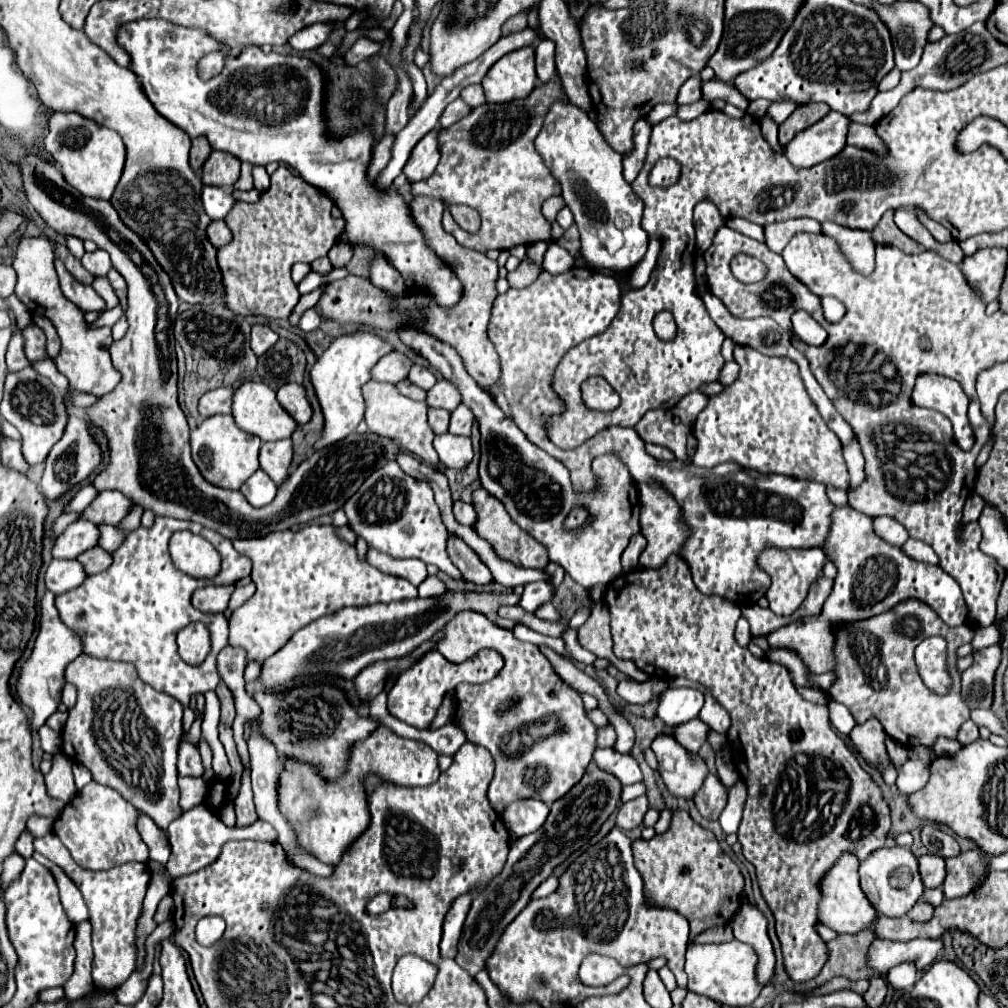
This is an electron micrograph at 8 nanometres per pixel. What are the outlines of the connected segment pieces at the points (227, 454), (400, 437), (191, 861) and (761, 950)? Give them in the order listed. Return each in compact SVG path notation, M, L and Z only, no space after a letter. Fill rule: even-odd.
M214 415L204 421L190 433L192 459L198 465L202 477L218 487L240 489L240 485L260 467L258 465L258 449L262 441L256 435L244 433L236 427L232 415Z
M368 381L362 387L362 395L364 395L364 401L366 401L364 419L368 423L368 431L382 435L382 437L390 437L392 441L400 443L402 449L406 449L408 453L424 459L424 463L430 469L436 471L440 459L438 459L438 455L432 447L434 433L432 433L432 429L428 427L428 421L426 421L426 413L428 413L426 403L412 401L412 399L400 395L398 389L392 383L378 383L378 381Z
M198 805L190 811L186 811L180 819L170 823L166 834L171 846L171 855L165 866L173 878L194 873L194 871L210 865L212 859L216 859L216 849L220 853L222 845L230 839L262 839L262 841L276 841L278 839L276 829L266 821L256 821L250 827L230 827L228 829L214 815L214 811L210 811L208 805Z
M744 903L732 921L734 921L734 937L750 945L758 955L758 965L756 965L758 983L762 987L770 985L776 957L766 933L766 925L768 925L766 917L754 905Z

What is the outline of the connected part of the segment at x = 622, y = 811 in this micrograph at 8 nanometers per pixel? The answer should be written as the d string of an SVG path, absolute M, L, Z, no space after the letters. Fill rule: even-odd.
M644 795L628 803L622 803L616 815L616 826L622 831L634 829L642 823L642 817L646 811L648 811L648 801Z

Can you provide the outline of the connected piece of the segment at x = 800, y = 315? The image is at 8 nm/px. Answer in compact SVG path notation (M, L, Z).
M796 311L792 315L792 325L794 335L798 335L808 345L822 345L826 341L826 331L806 311Z

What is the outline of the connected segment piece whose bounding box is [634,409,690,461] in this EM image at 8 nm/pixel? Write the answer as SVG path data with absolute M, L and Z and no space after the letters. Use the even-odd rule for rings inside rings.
M648 411L640 423L636 423L636 433L640 435L640 439L644 439L646 443L656 443L656 445L664 445L668 447L678 461L688 461L688 451L686 451L686 441L688 441L688 433L690 427L682 425L682 423L674 423L672 421L672 411Z

